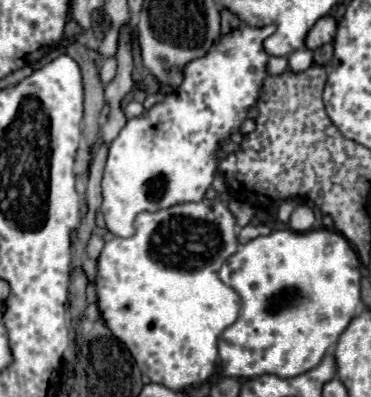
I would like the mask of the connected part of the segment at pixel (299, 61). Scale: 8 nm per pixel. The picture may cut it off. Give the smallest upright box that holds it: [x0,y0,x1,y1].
[288,49,314,71]

